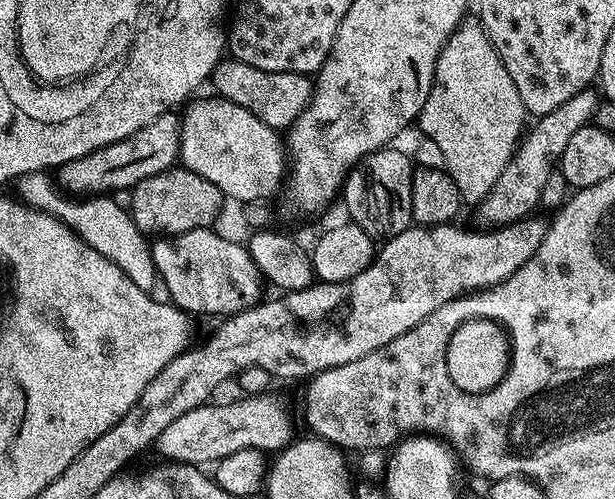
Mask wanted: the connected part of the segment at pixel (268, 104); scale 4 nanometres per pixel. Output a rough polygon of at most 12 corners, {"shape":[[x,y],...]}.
{"shape":[[223,58],[213,84],[275,130],[309,107],[312,80]]}

